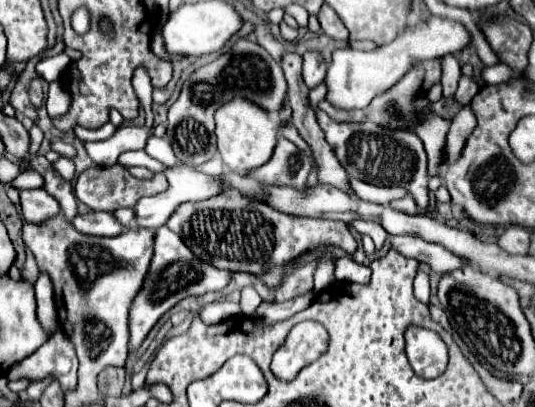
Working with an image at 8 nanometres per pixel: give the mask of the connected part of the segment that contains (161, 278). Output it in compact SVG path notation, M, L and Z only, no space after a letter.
M163 225L161 229L157 229L157 237L155 237L155 251L153 251L153 261L151 261L151 269L149 275L145 277L145 285L141 289L141 293L137 295L133 309L131 309L131 347L129 349L137 349L141 345L141 341L145 339L145 335L151 331L151 327L171 309L175 307L181 299L185 297L199 297L205 295L209 291L221 291L229 285L233 273L227 269L217 269L201 259L197 259L191 249L181 241L181 237L177 233L173 233L167 225Z

